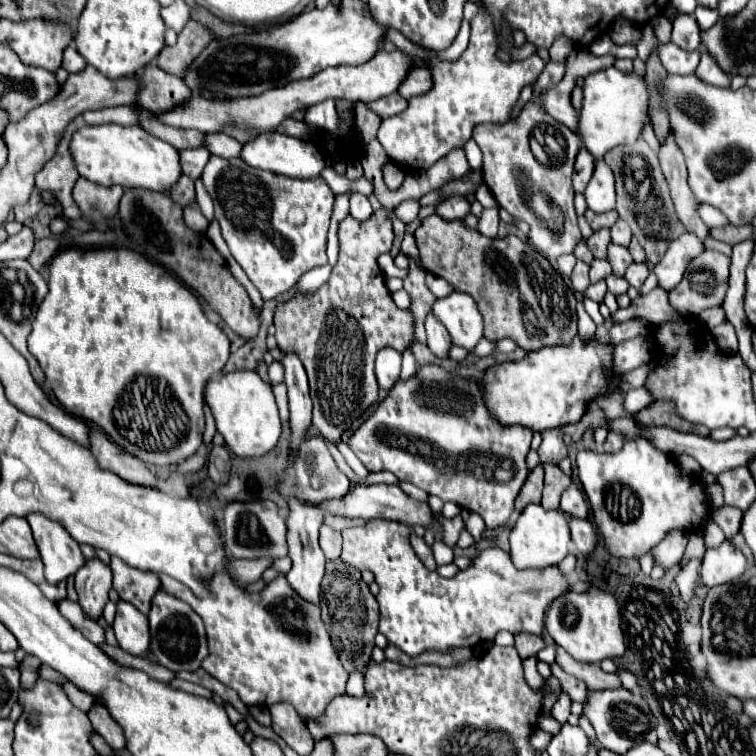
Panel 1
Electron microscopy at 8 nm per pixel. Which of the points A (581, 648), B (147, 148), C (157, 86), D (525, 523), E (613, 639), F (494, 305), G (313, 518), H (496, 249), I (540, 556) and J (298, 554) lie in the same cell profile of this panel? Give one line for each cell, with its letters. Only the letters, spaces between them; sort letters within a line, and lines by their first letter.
A E
B
C
D I
F H
G J

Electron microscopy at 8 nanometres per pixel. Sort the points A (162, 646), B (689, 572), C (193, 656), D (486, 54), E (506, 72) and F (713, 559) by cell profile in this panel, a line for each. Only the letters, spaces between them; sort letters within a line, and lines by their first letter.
A C
B
D E
F

